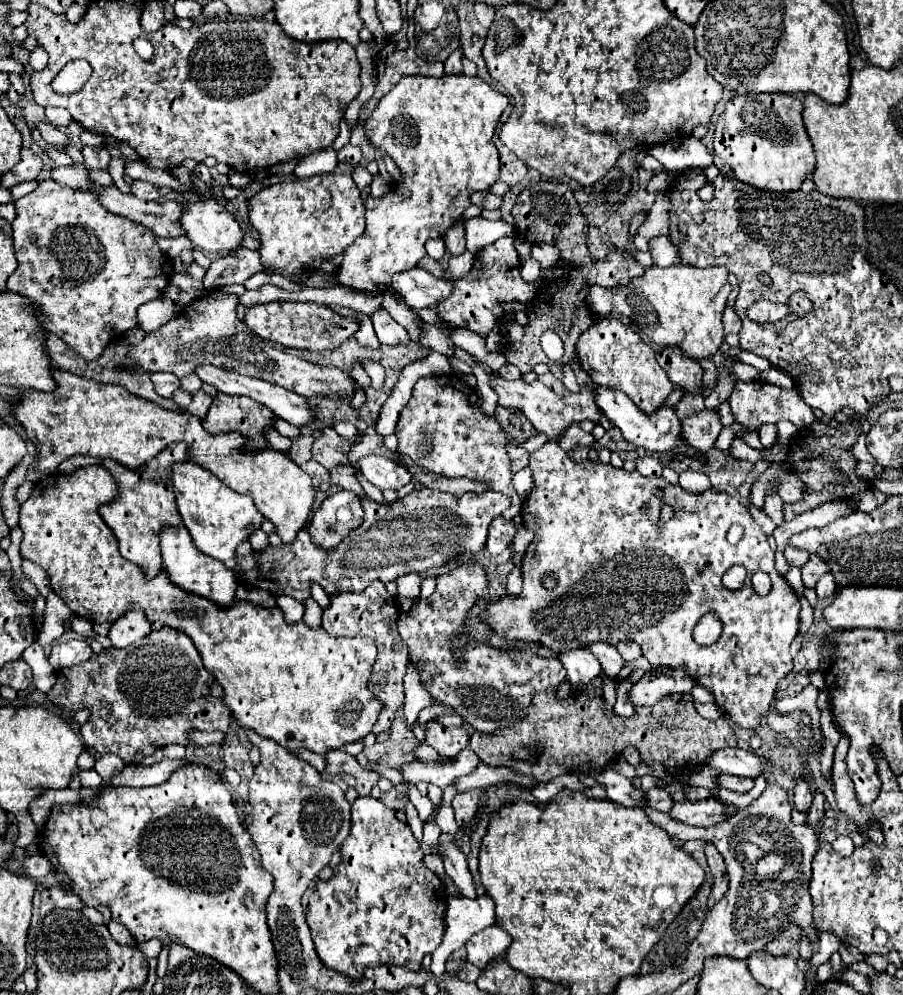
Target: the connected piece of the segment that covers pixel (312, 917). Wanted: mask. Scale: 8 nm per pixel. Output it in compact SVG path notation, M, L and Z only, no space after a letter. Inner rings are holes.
M358 797L352 803L352 829L340 847L340 855L342 861L334 869L334 877L316 883L306 911L306 923L322 963L328 969L352 979L362 977L368 967L380 967L384 963L418 971L424 955L432 953L442 941L448 895L438 875L424 865L424 853L410 827L400 823L396 813L382 801L374 797Z

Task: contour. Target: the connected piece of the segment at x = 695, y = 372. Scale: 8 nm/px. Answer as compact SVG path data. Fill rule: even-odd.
M664 347L658 351L658 365L666 371L668 379L682 387L688 393L704 389L702 383L702 367L696 359L684 359L680 351L672 351L672 347Z

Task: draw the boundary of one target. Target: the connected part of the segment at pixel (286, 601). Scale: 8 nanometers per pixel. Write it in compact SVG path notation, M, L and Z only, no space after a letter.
M286 595L278 597L276 601L278 601L278 607L282 609L282 613L284 613L284 619L286 619L288 623L302 621L302 615L304 615L304 605L302 605L302 603L296 603L296 599L292 599L292 597L286 597Z

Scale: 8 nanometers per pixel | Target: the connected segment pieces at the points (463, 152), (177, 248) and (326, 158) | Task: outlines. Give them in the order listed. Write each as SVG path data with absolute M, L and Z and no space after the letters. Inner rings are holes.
M444 75L440 79L432 79L432 77L408 77L408 79L402 79L388 95L384 95L384 99L378 103L376 111L372 113L370 119L364 121L364 133L366 137L372 141L374 147L380 147L384 153L388 153L392 157L392 161L398 165L400 169L400 181L394 183L394 189L392 193L384 195L382 199L374 199L374 197L368 197L364 207L366 207L366 229L362 233L362 237L358 237L344 253L342 253L342 263L340 263L340 269L338 269L338 281L344 285L344 287L350 287L350 289L358 289L358 291L366 291L366 293L380 293L384 291L386 287L390 287L390 281L392 281L392 275L398 273L398 271L406 271L406 269L412 269L418 265L418 261L424 257L424 243L432 237L442 237L446 233L446 229L450 225L454 225L454 221L458 221L464 213L466 207L470 207L470 195L476 193L476 191L488 191L492 187L492 183L498 181L500 177L500 159L498 159L498 151L492 143L492 137L494 137L494 129L498 125L498 119L502 115L502 111L510 105L510 99L502 93L498 93L496 89L492 89L486 81L482 81L480 77L468 77L468 75Z
M176 237L176 239L156 239L158 241L158 247L168 253L170 257L176 257L180 255L182 249L192 249L192 241L188 237Z
M328 147L328 151L318 151L318 153L312 153L304 159L300 159L300 163L294 169L294 175L296 175L296 179L302 179L302 177L320 175L320 173L332 173L336 169L336 165L338 165L336 153L332 147Z

